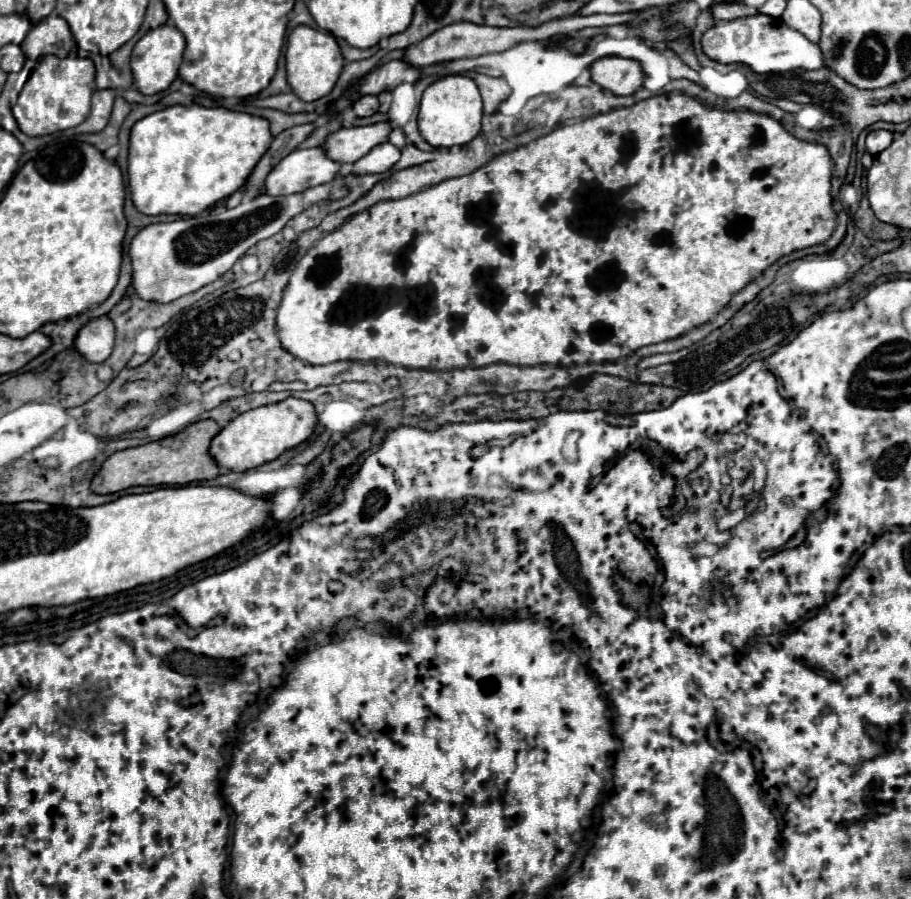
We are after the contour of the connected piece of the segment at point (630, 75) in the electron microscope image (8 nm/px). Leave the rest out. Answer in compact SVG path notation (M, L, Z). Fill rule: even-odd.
M621 56L597 58L591 64L591 80L615 96L633 94L643 84L643 70L637 60Z

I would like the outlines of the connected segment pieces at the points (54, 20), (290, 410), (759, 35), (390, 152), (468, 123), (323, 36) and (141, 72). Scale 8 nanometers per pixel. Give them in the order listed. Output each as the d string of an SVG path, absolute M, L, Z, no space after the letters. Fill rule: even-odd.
M51 14L31 28L31 32L21 44L21 50L31 60L37 60L47 54L65 58L73 50L73 46L75 40L69 30L69 24L61 16Z
M287 398L269 406L259 406L257 410L247 410L245 414L233 418L213 438L209 454L213 456L219 468L245 472L265 462L271 462L285 450L305 442L313 434L315 426L317 426L317 416L313 406L299 398Z
M765 14L725 22L725 24L715 24L703 34L703 52L723 64L731 62L741 62L751 66L759 74L769 74L769 72L789 72L795 68L803 70L817 70L825 66L821 48L813 42L809 42L801 32L785 26L781 20L775 20Z
M381 142L381 146L375 146L373 150L369 150L369 154L353 162L353 174L363 176L363 174L387 172L395 166L399 156L401 156L399 148L395 148L391 142Z
M449 74L433 82L425 88L421 106L419 106L419 132L421 136L433 146L455 146L471 142L481 130L481 116L483 116L483 102L477 90L477 84L469 76Z
M297 26L289 34L285 58L287 58L287 82L303 102L313 102L327 96L333 90L341 74L341 68L345 66L345 58L341 56L341 50L333 34L309 26Z
M163 24L155 30L149 30L133 48L131 54L131 70L133 70L133 84L141 94L157 94L169 88L169 84L177 78L177 70L181 66L185 50L185 38L183 34L171 26Z

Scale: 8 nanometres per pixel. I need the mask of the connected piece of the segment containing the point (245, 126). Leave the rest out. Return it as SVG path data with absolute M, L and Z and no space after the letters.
M199 104L191 106L169 106L165 110L153 112L131 128L129 138L129 190L135 208L141 214L175 214L175 216L195 216L203 210L215 206L217 202L229 198L251 174L255 164L261 160L269 148L271 134L269 122L265 118L249 116L243 112L231 112L227 108L203 108Z

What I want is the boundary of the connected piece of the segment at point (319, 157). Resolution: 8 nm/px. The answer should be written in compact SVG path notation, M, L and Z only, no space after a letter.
M323 148L293 150L267 174L265 194L289 196L323 182L331 182L339 166L339 162L325 156Z

